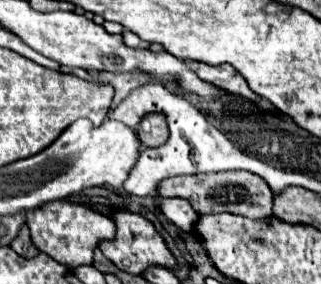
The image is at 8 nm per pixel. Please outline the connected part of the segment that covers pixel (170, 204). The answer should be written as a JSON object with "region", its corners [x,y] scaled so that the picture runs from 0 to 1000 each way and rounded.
{"region":[[[483,694],[483,708],[495,715],[502,750],[545,785],[558,806],[570,813],[601,813],[601,792],[614,778],[614,750],[601,743],[595,715],[583,701],[564,694]]]}

